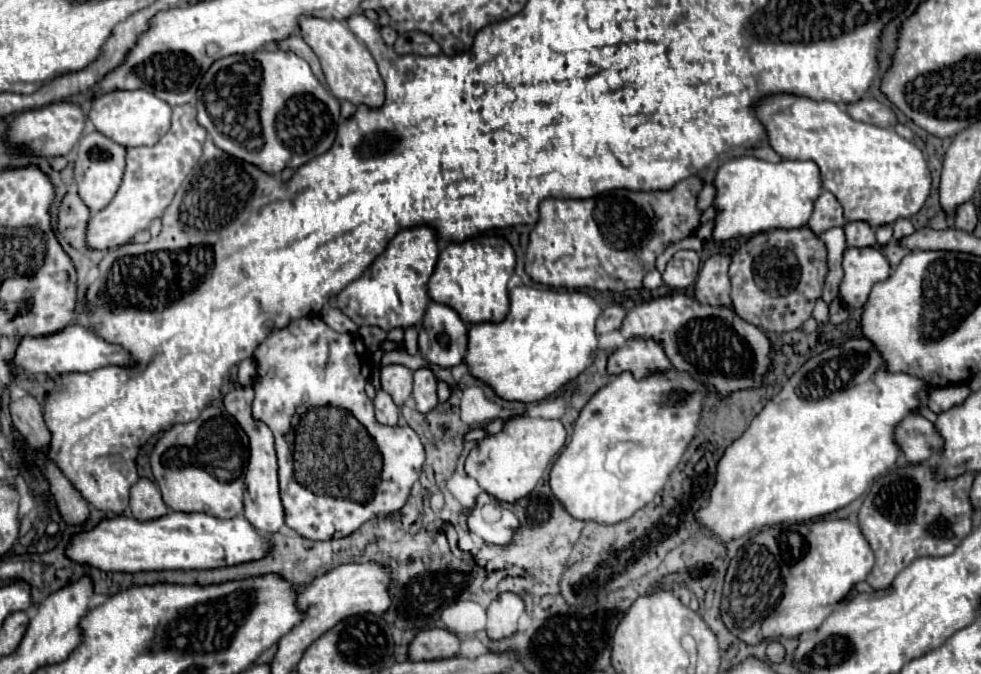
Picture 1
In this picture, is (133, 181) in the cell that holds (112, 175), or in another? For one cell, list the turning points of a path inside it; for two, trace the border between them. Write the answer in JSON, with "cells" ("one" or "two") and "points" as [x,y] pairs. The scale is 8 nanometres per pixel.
{"cells":"two","points":[[91,214],[107,207],[118,192],[124,176],[127,148]]}

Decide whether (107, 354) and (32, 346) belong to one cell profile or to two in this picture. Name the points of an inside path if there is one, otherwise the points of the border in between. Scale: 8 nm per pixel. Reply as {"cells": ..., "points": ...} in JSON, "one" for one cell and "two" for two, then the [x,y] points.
{"cells":"one","points":[[105,349]]}

